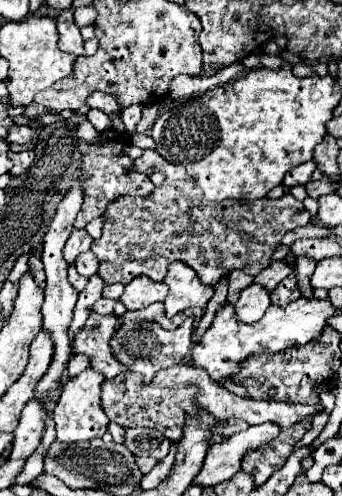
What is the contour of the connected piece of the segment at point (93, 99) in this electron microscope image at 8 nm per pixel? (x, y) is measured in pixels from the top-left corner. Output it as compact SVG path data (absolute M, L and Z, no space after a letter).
M95 92L87 98L87 104L91 108L99 108L103 110L107 116L121 116L119 110L119 102L115 102L115 98L111 98L111 94L103 94L103 92Z

